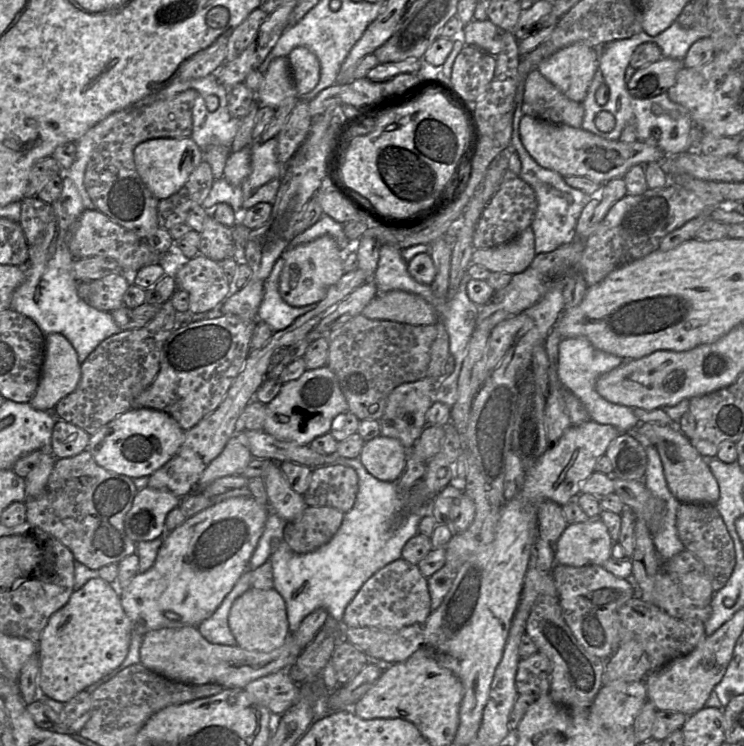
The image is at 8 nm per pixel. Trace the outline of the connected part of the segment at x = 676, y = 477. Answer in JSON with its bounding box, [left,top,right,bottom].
[627,423,720,505]

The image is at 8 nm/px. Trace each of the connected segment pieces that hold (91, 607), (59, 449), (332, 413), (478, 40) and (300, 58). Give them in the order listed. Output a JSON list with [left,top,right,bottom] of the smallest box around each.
[[38,577,132,703],[50,420,90,458],[263,365,348,445],[460,19,503,57],[288,47,320,97]]

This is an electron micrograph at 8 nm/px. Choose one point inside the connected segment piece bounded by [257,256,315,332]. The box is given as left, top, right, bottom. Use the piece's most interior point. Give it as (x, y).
(273, 310)

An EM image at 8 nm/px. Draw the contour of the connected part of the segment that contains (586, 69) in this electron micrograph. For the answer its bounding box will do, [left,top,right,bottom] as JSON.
[537,43,598,103]

